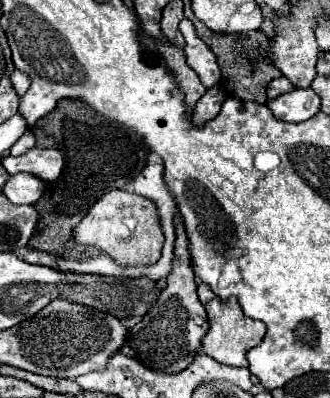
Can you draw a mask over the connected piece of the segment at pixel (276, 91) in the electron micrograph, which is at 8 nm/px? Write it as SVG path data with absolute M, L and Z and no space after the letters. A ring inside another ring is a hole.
M281 76L281 78L273 80L273 82L267 86L267 96L273 100L273 98L277 98L277 96L285 94L285 92L291 92L293 88L295 88L295 86L293 86L285 76Z

